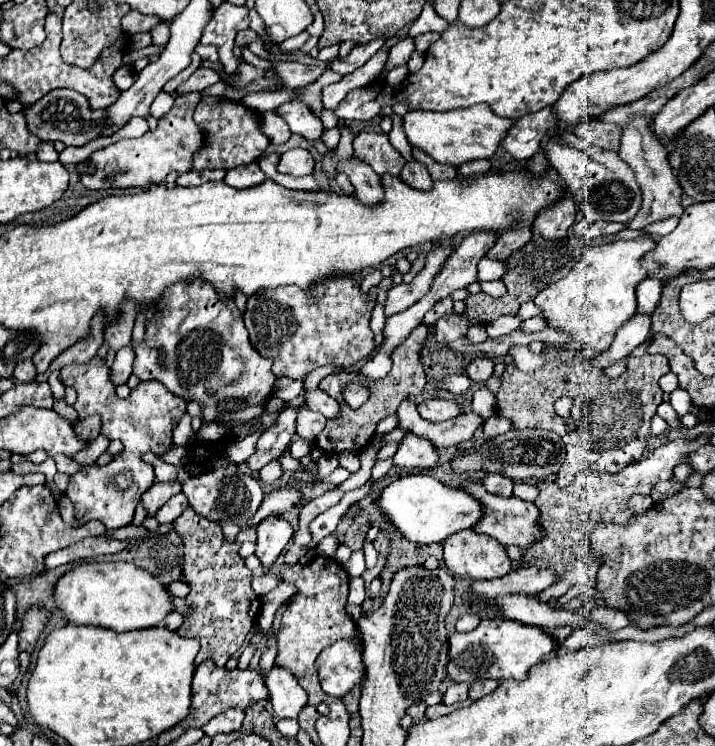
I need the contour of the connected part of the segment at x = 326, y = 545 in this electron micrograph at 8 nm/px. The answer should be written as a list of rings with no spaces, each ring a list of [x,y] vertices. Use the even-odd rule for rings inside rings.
[[[328,536],[328,538],[324,538],[324,540],[318,544],[318,554],[320,554],[320,556],[334,556],[336,548],[338,548],[338,540],[336,540],[334,536]]]

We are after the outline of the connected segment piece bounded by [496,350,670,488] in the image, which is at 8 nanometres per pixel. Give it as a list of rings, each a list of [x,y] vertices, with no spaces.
[[[546,350],[548,362],[532,374],[524,374],[514,366],[504,370],[502,386],[496,394],[498,414],[512,422],[512,429],[539,428],[533,422],[540,422],[540,416],[544,416],[540,410],[554,410],[554,400],[560,396],[570,396],[574,400],[570,418],[574,420],[576,430],[562,434],[568,454],[554,480],[562,488],[566,488],[582,470],[618,472],[638,462],[650,438],[650,418],[662,402],[658,380],[662,374],[670,372],[668,358],[656,354],[628,356],[626,372],[618,378],[608,378],[600,368],[592,368],[590,360],[578,364],[554,362],[554,352],[556,350]]]

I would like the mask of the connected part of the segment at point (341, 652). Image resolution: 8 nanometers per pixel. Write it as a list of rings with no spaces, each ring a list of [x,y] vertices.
[[[338,640],[324,648],[316,660],[322,690],[330,696],[346,696],[354,686],[366,680],[366,668],[360,648],[354,642]]]

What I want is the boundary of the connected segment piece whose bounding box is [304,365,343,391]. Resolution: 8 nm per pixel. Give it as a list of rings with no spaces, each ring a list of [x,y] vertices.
[[[326,365],[320,368],[316,368],[306,376],[304,380],[304,389],[306,391],[316,389],[318,388],[320,381],[326,376],[336,372],[340,373],[342,372],[342,370],[343,369],[341,367],[335,367],[332,365]]]

